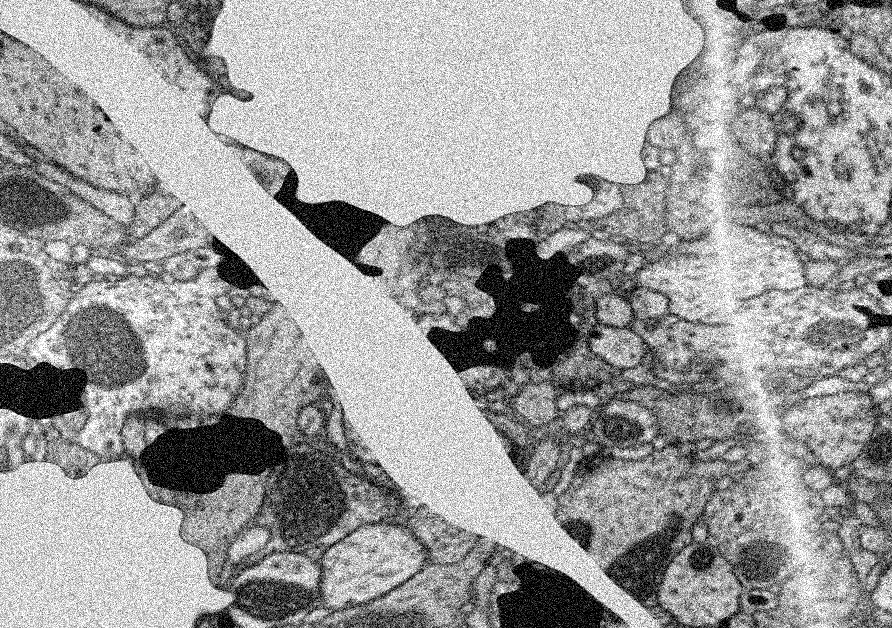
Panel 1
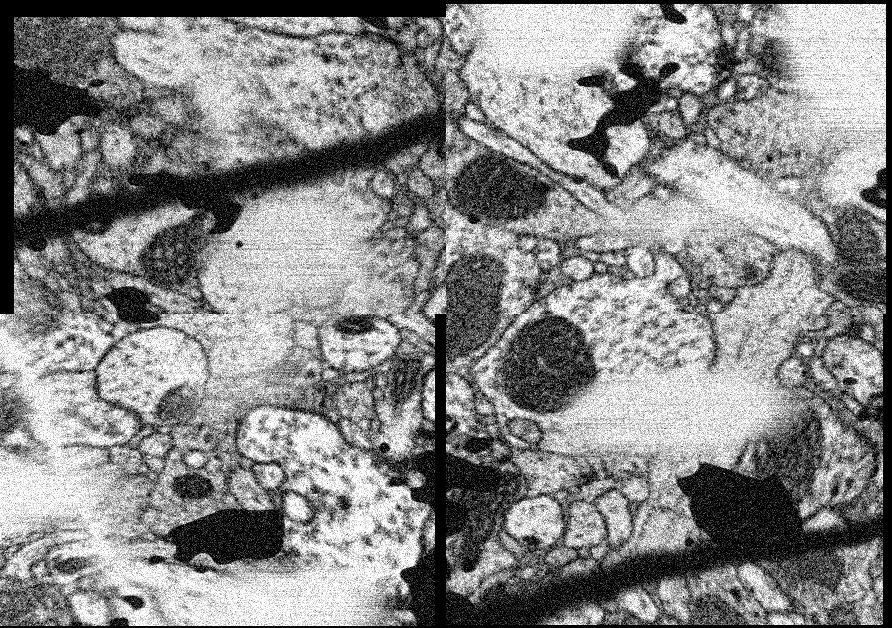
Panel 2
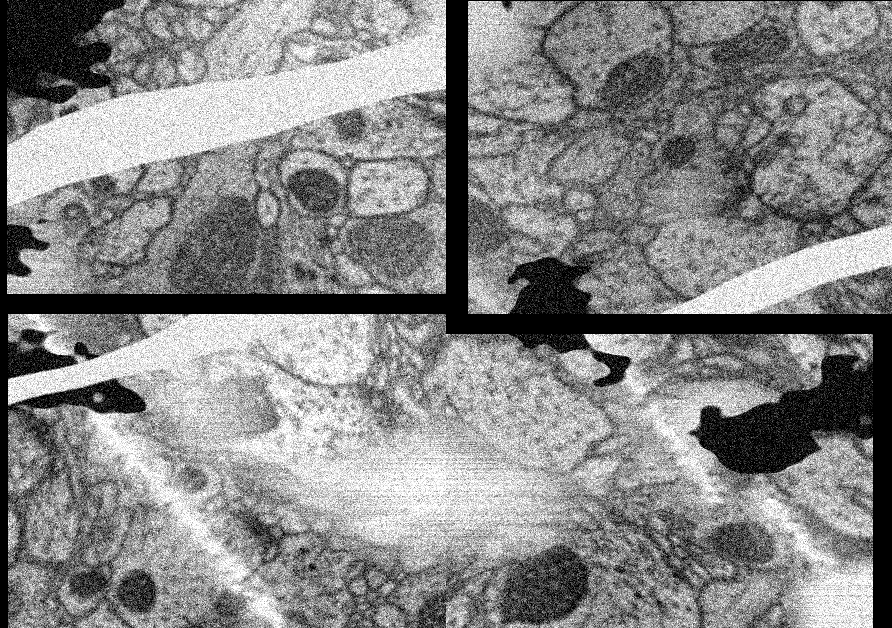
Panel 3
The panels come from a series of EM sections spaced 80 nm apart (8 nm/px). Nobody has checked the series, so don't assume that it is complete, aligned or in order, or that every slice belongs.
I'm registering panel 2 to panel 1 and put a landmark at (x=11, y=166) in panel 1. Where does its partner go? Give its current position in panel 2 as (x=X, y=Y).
(x=480, y=147)

